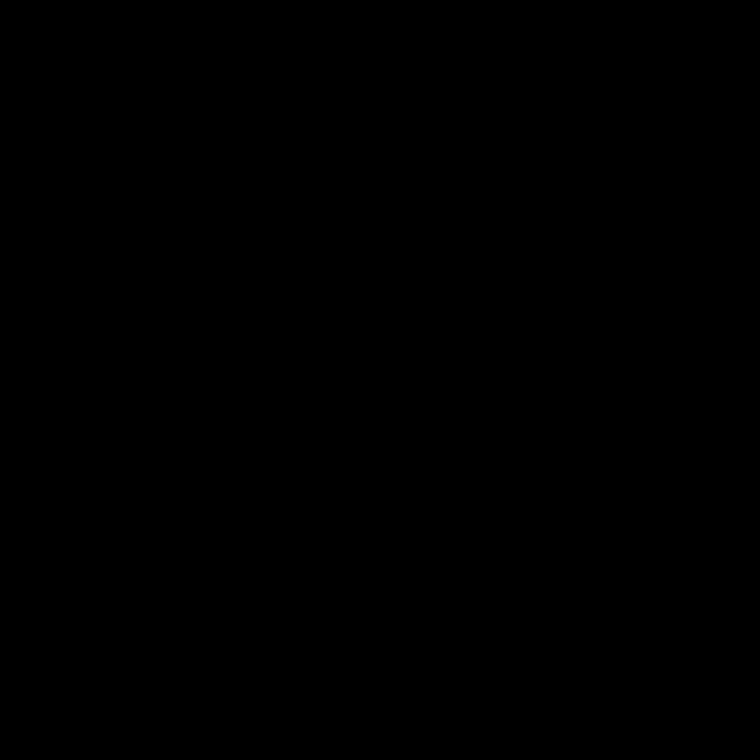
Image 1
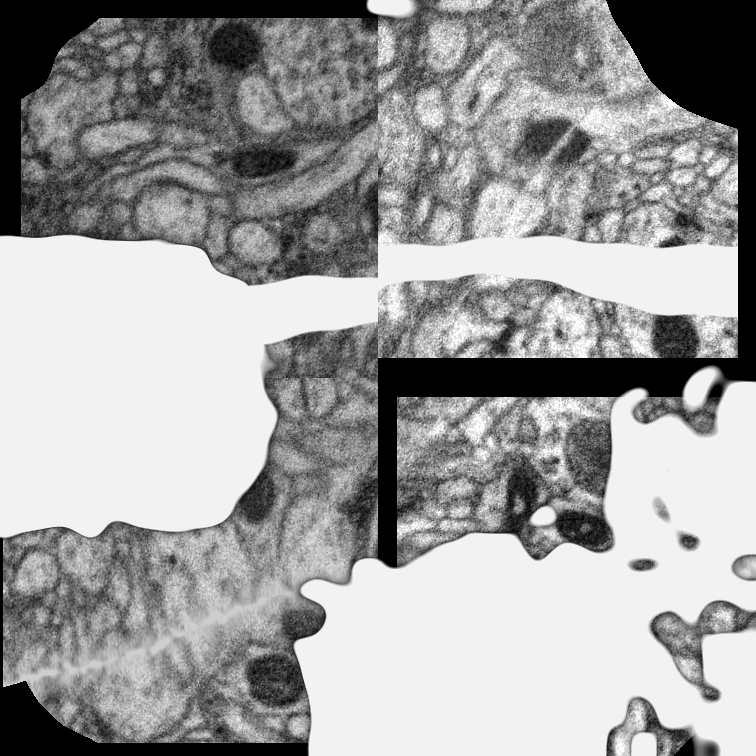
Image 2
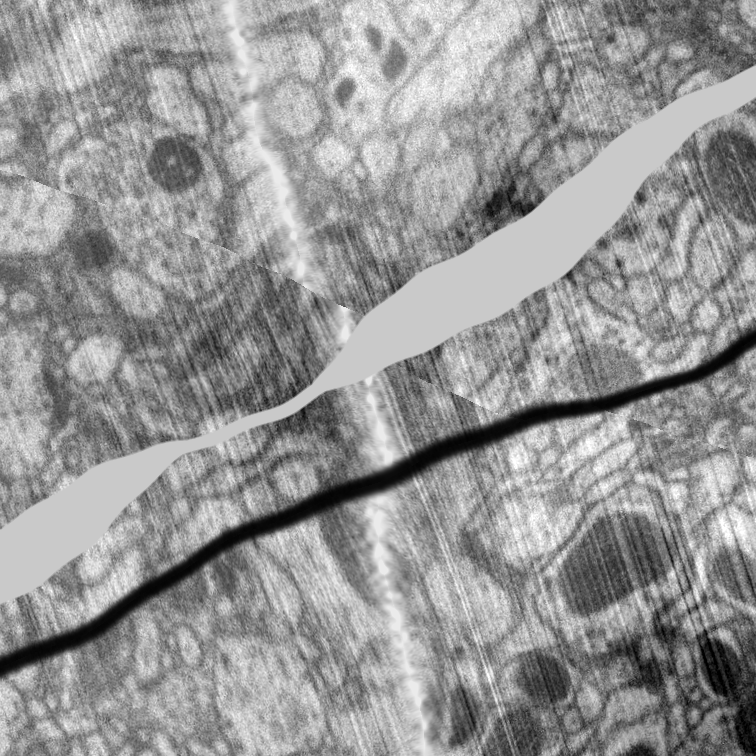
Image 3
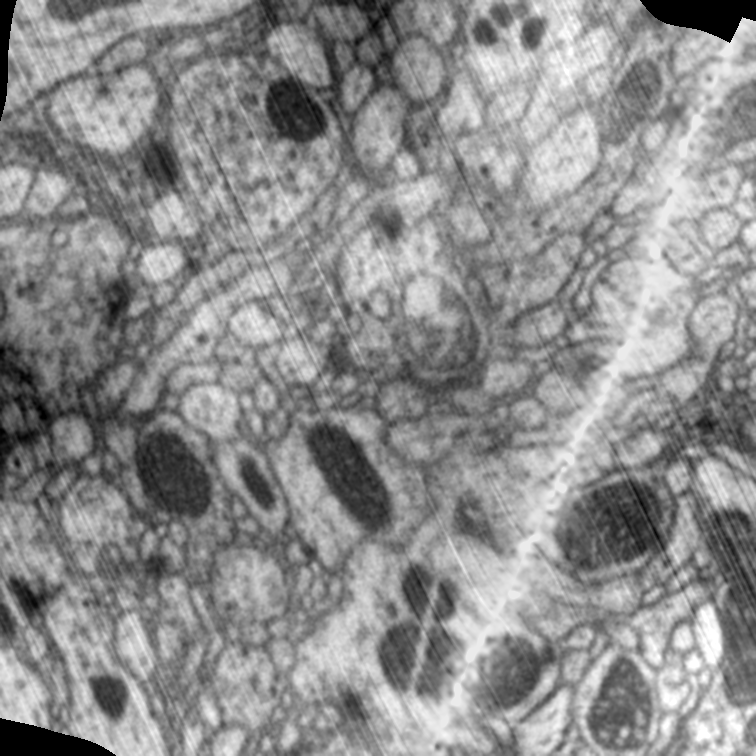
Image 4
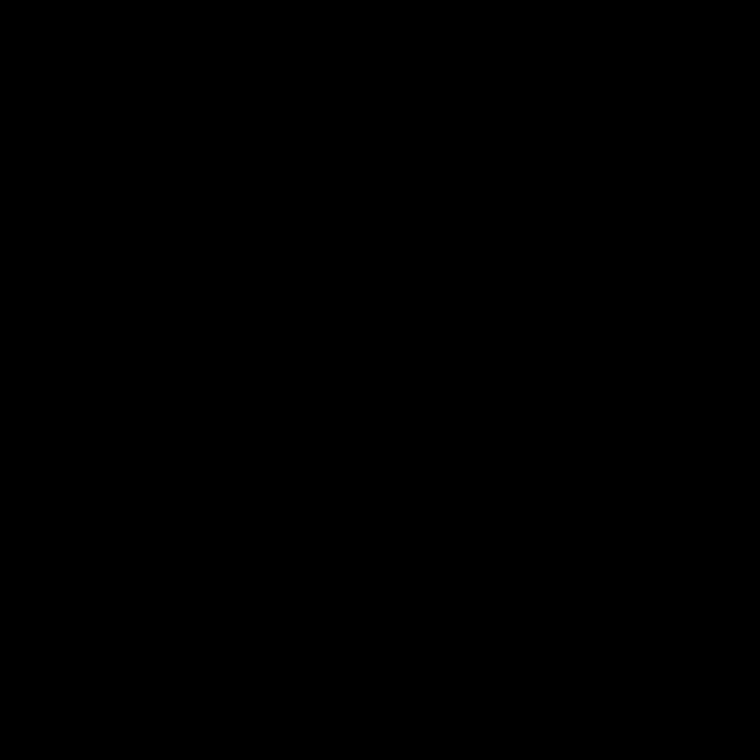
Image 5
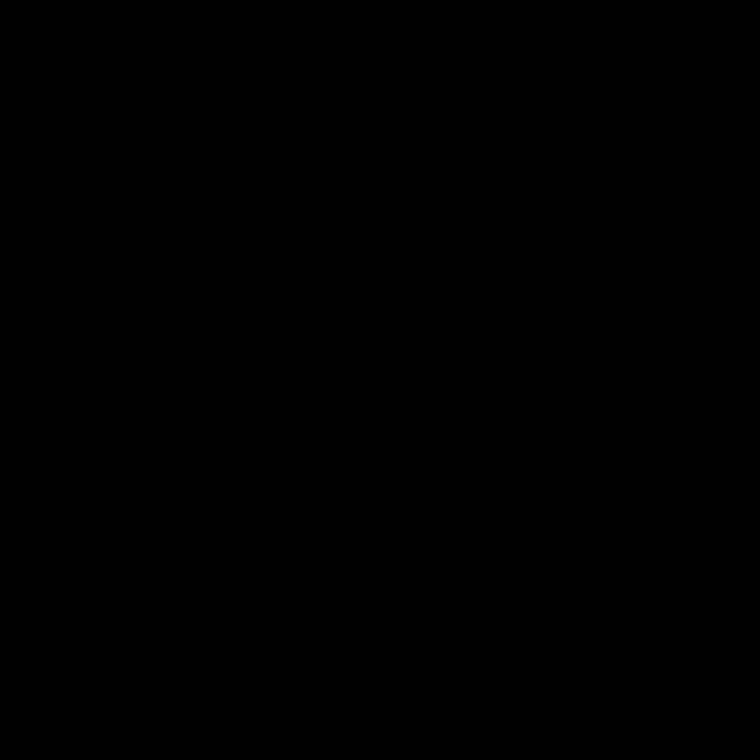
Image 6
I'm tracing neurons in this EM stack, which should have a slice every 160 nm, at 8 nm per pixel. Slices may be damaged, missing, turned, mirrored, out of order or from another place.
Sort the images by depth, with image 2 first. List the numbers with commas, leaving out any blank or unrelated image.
2, 3, 4

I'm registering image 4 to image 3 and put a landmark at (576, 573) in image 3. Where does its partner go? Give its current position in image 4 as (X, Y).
(578, 526)

